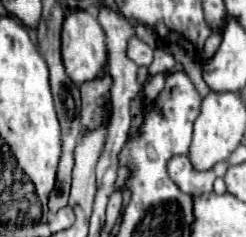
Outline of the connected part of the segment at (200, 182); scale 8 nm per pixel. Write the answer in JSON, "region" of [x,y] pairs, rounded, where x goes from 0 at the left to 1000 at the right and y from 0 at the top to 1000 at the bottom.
{"region":[[[699,662],[683,679],[683,730],[691,755],[724,781],[724,797],[756,823],[813,831],[837,814],[862,814],[862,772],[878,747],[902,747],[911,722],[927,713],[927,688],[886,688],[846,722],[805,722],[772,688],[764,662]]]}

